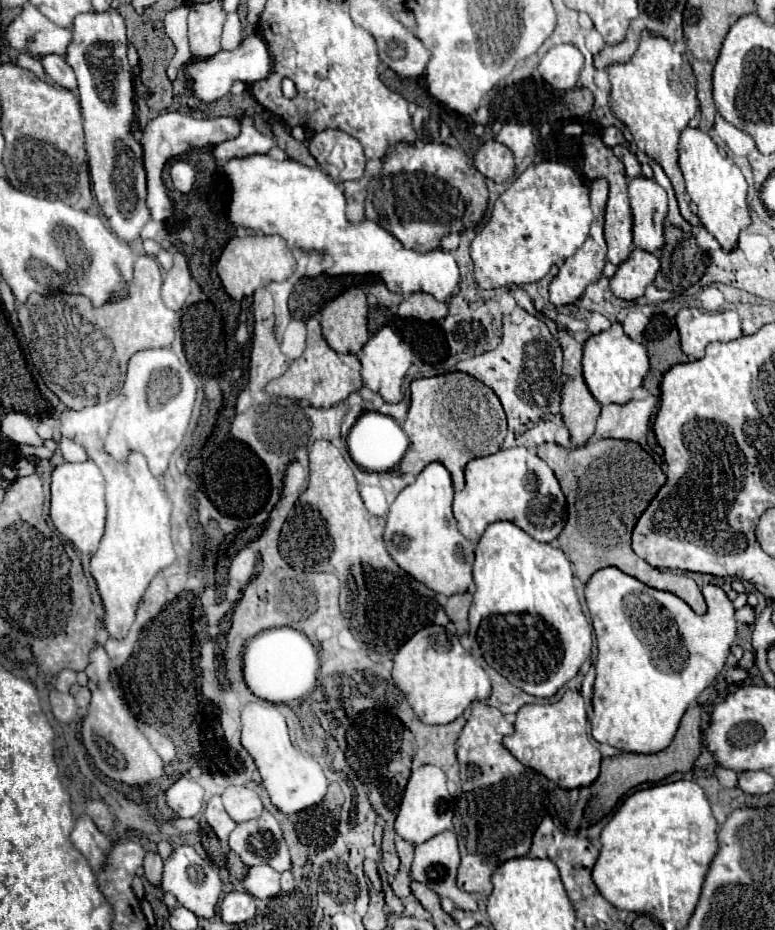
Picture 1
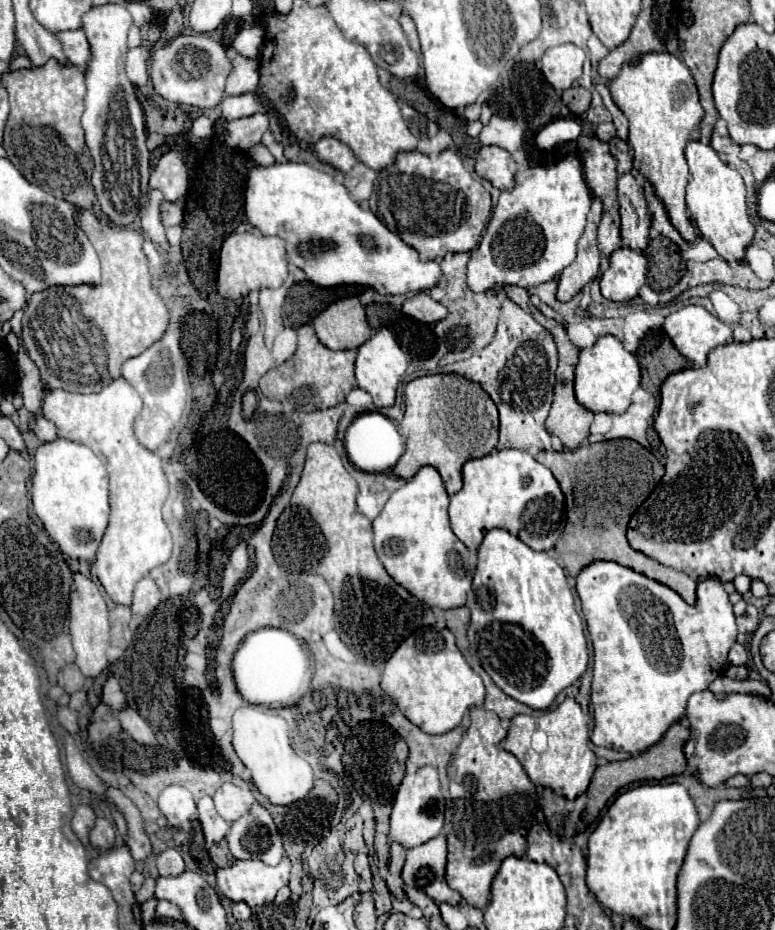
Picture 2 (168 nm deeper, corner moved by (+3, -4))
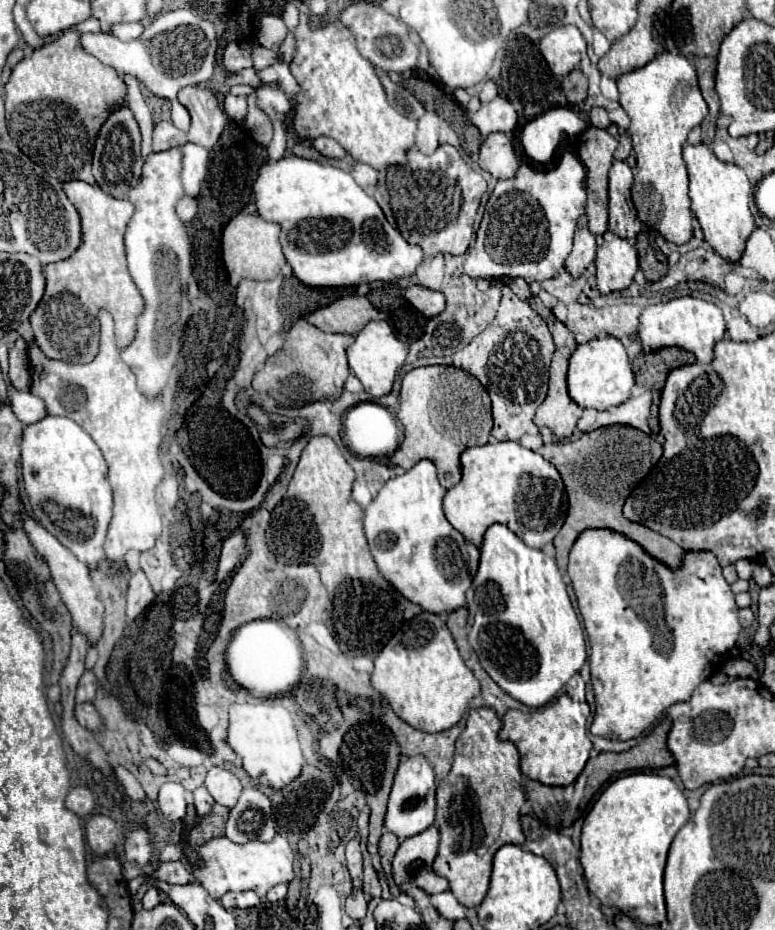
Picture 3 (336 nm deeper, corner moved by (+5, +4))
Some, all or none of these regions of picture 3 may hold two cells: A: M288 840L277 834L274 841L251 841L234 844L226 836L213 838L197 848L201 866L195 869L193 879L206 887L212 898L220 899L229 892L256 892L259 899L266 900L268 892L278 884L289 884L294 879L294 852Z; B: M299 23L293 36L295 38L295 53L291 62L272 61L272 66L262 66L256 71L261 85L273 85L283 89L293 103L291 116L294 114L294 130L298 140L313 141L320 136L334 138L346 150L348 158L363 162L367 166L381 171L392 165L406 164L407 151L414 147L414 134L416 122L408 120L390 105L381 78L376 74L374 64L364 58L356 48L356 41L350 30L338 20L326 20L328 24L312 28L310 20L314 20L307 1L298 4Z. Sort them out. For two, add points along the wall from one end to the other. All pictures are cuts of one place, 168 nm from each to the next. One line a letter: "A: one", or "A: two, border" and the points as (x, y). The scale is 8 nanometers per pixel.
A: one
B: two, border (289, 64), (289, 71), (298, 84), (298, 91), (292, 99)

